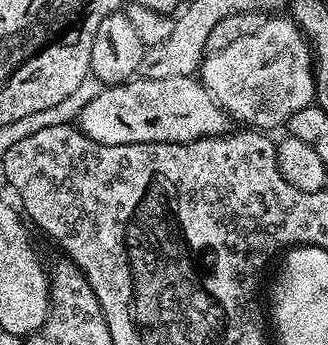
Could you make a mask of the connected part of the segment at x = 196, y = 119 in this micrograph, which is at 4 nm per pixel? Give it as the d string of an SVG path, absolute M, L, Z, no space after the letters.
M135 77L125 83L103 86L99 95L85 105L76 123L89 139L108 146L132 145L136 142L191 143L197 139L207 139L210 135L225 135L232 127L230 116L194 77L168 77L165 81Z

